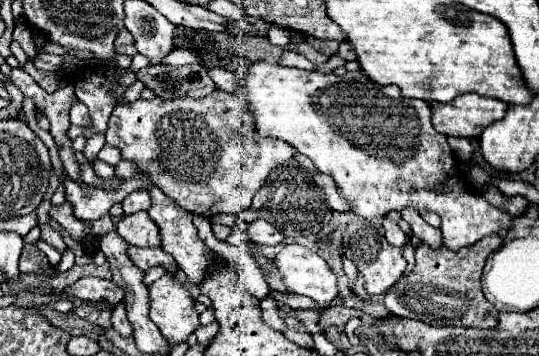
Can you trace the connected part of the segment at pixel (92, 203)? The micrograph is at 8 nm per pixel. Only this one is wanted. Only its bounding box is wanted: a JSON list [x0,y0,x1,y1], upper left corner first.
[65,177,147,221]

